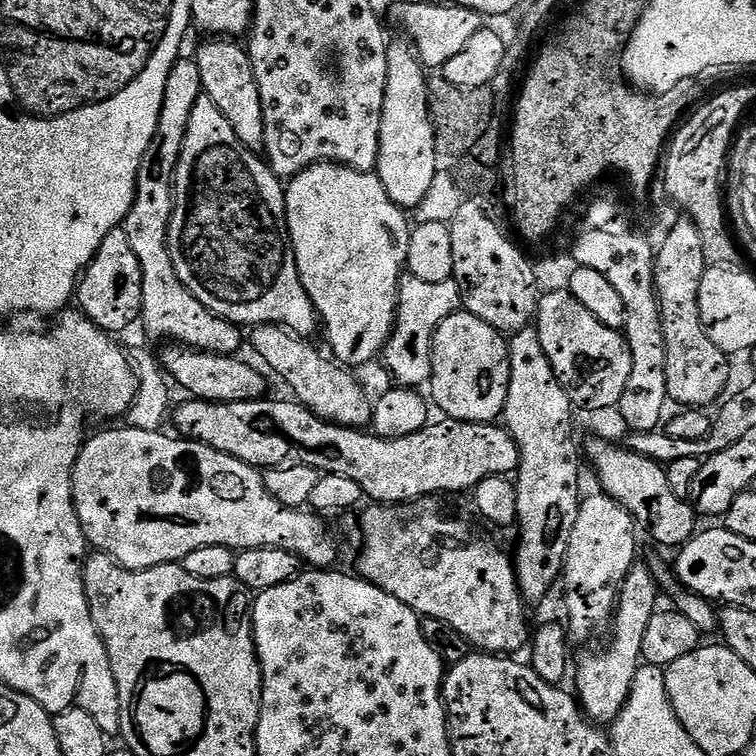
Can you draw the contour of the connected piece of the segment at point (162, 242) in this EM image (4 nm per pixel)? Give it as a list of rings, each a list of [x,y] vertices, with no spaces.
[[[181,58],[170,70],[170,78],[166,80],[166,98],[162,98],[162,114],[158,114],[158,130],[142,158],[142,166],[138,170],[136,183],[136,197],[134,206],[130,206],[130,214],[124,219],[123,227],[126,238],[130,238],[130,246],[134,246],[134,254],[138,254],[138,262],[142,266],[142,325],[156,340],[160,342],[175,342],[185,348],[198,348],[201,352],[218,352],[222,356],[239,353],[241,329],[229,320],[223,320],[214,314],[190,290],[186,290],[184,283],[172,265],[170,250],[168,249],[168,227],[172,212],[176,209],[176,167],[182,154],[182,146],[186,142],[186,130],[190,126],[190,114],[194,114],[194,106],[204,92],[202,74],[198,71],[195,59]]]

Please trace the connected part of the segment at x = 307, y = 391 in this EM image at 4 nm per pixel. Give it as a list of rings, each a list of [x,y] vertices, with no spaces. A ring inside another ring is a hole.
[[[258,324],[251,329],[252,348],[268,363],[269,373],[277,372],[282,379],[288,383],[288,388],[293,397],[305,408],[309,408],[314,415],[323,420],[328,420],[332,424],[341,424],[344,428],[367,429],[372,423],[372,409],[374,407],[373,397],[368,397],[368,392],[356,381],[357,373],[341,366],[335,359],[323,356],[318,349],[312,345],[311,339],[305,338],[291,332],[280,324]]]

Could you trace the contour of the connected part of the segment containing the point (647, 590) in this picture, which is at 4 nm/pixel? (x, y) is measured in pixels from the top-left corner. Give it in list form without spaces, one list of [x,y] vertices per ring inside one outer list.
[[[647,563],[633,564],[620,587],[616,610],[610,621],[612,637],[609,638],[608,645],[598,649],[597,652],[586,653],[577,664],[575,661],[575,695],[584,710],[584,715],[597,726],[612,725],[618,718],[622,706],[626,706],[626,698],[630,694],[634,674],[642,663],[640,655],[642,634],[646,634],[646,626],[650,623],[653,612],[658,608],[656,596],[658,597],[658,585]]]

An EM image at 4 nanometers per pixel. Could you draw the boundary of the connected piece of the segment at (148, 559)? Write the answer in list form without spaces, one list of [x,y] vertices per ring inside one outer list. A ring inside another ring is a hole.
[[[121,426],[121,428],[112,428],[109,432],[98,433],[93,440],[92,437],[85,439],[84,447],[81,448],[80,456],[76,460],[76,465],[72,471],[72,497],[76,503],[76,513],[84,531],[84,539],[95,551],[105,552],[121,568],[128,568],[132,572],[162,566],[163,564],[182,562],[186,558],[186,554],[194,554],[194,550],[202,550],[202,546],[226,546],[233,550],[281,548],[295,553],[305,565],[316,570],[328,570],[335,565],[332,563],[336,560],[336,540],[332,537],[331,530],[320,521],[323,519],[315,511],[288,508],[282,502],[278,502],[278,498],[274,498],[274,494],[270,494],[270,490],[266,490],[263,475],[246,462],[222,454],[210,446],[200,444],[197,440],[191,438],[175,440],[174,437],[167,436],[166,433],[167,431],[164,430],[151,432],[150,430],[138,430]]]

